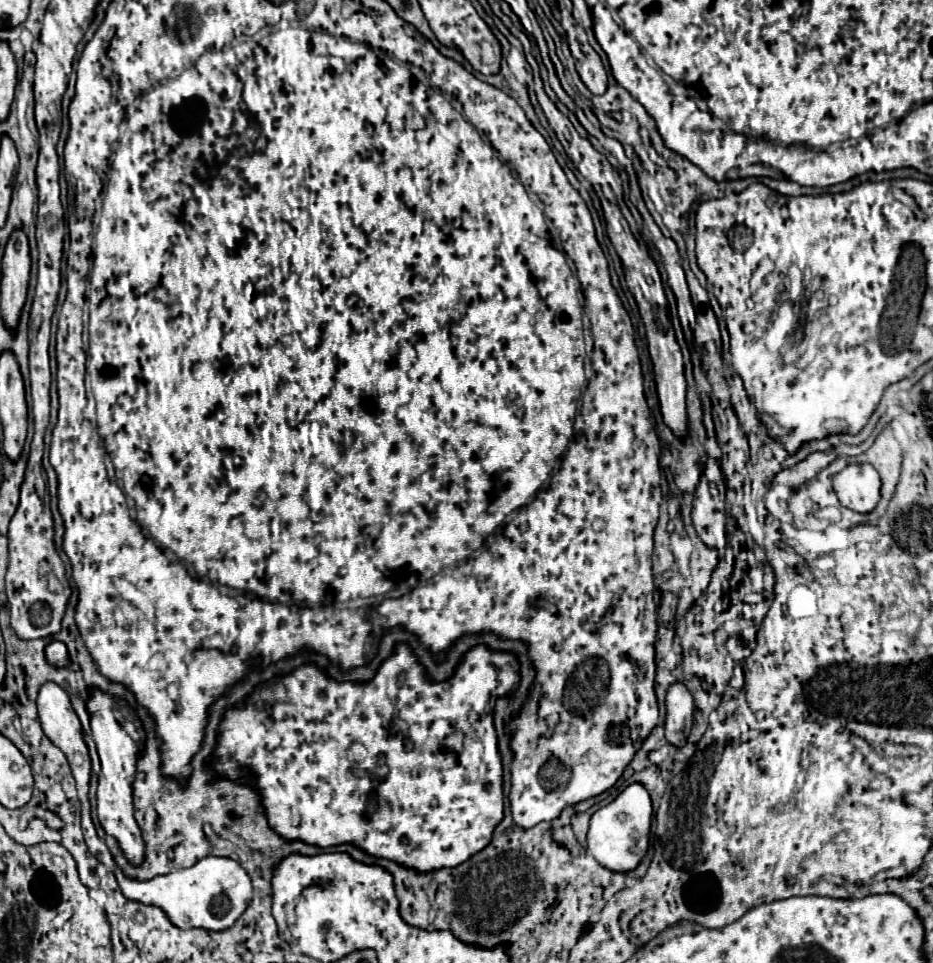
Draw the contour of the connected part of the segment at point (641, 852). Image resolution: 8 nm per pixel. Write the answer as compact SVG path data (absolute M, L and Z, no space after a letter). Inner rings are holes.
M629 784L611 804L599 808L589 822L587 852L605 868L613 872L633 870L647 852L651 828L651 798L643 784Z

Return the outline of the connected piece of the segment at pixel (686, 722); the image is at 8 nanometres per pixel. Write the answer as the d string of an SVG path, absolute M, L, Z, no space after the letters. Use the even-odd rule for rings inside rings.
M675 682L667 688L665 696L665 708L667 708L667 718L665 718L665 738L673 746L683 746L687 742L689 730L693 726L693 698L691 692L681 684Z

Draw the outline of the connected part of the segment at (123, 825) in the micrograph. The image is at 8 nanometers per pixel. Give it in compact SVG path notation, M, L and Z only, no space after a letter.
M93 690L91 700L87 702L87 710L91 714L91 732L93 732L93 740L97 744L97 752L101 758L101 774L99 774L96 792L97 816L103 830L117 838L125 856L133 864L139 864L139 860L143 860L143 840L141 840L139 826L135 824L133 804L131 804L131 784L135 776L135 760L137 760L139 746L115 720L115 714L113 714L115 704L117 700L113 700L113 696L103 694L99 690Z

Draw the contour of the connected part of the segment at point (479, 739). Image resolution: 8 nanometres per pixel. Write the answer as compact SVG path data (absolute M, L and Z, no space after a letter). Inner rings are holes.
M399 646L395 650L395 654L381 664L377 676L367 684L333 682L315 666L311 666L311 664L301 666L293 674L283 678L285 698L281 702L271 704L271 716L263 716L263 708L261 708L261 700L259 700L257 692L247 700L249 702L247 708L229 710L225 714L225 720L221 722L221 728L219 728L219 748L217 748L219 762L215 764L215 770L223 776L229 776L229 778L239 778L247 770L251 770L253 784L261 790L263 806L267 810L267 818L269 818L271 828L287 840L303 840L309 844L317 844L321 848L351 842L351 844L363 848L365 852L369 852L377 858L389 858L389 860L395 860L399 864L407 864L409 868L415 868L419 872L431 872L435 868L445 868L445 866L453 868L453 866L461 864L463 860L467 860L469 856L473 856L475 852L483 850L491 840L493 828L503 818L503 770L501 770L501 756L497 752L497 734L493 728L493 702L499 696L505 696L505 694L515 690L515 686L519 682L517 668L519 666L511 654L491 652L485 646L475 646L473 650L469 650L467 656L463 658L463 662L459 664L455 676L451 680L439 682L439 684L429 682L423 676L421 664L417 662L417 658L411 654L411 650L407 646ZM457 730L465 732L461 756L453 756L451 752L447 752L443 748L443 740ZM353 742L361 742L369 752L369 756L361 762L361 768L347 760L347 750Z

